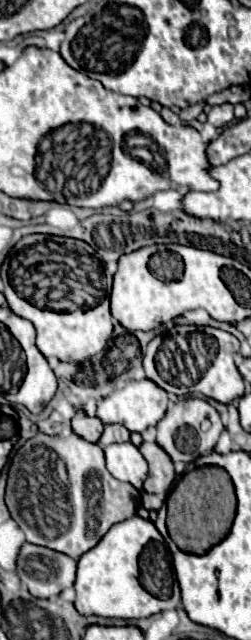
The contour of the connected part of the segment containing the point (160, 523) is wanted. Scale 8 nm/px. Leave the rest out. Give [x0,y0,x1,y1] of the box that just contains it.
[154,502,171,544]

